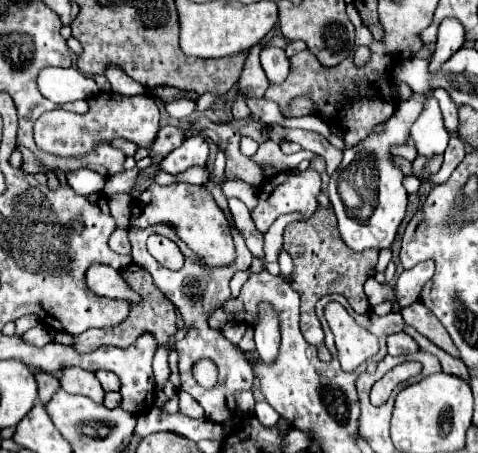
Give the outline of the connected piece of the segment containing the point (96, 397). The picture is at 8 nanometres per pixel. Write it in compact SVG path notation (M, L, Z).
M64 367L62 375L60 375L60 385L64 391L86 395L94 403L104 401L104 389L96 381L96 375L90 371L84 371L82 367Z

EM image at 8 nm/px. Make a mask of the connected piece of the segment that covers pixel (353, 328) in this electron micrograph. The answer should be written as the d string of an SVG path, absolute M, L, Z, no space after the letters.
M328 303L324 307L324 317L334 333L338 359L344 371L354 371L378 353L376 337L360 327L340 303Z

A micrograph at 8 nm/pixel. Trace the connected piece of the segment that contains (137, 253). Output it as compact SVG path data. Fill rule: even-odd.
M128 227L128 239L130 239L130 245L132 245L132 259L136 265L144 267L152 279L156 281L156 287L176 305L178 313L182 315L182 321L184 321L184 329L186 329L186 335L180 343L176 343L172 349L170 349L170 381L174 383L174 387L178 391L186 391L190 393L204 409L206 413L206 419L210 421L216 421L216 423L222 423L226 421L228 417L232 417L232 409L234 409L234 391L238 389L252 389L252 381L254 381L254 371L252 371L252 365L246 357L246 353L234 345L232 341L228 341L218 329L212 329L208 325L208 317L220 309L220 305L224 305L224 301L230 297L230 279L234 277L236 271L246 271L250 269L252 265L252 253L248 251L246 243L244 243L244 237L240 235L238 229L234 229L234 241L236 241L236 261L232 265L226 265L226 267L216 267L216 269L208 269L200 257L196 257L196 253L186 245L182 243L174 231L170 231L170 227L148 227L148 229L138 229L138 227ZM152 233L158 233L158 235L164 235L168 239L172 239L180 251L184 253L184 267L178 269L178 271L170 271L166 267L162 267L160 263L156 263L156 259L152 259L152 255L146 251L146 239L148 235ZM200 359L210 359L216 363L216 369L218 369L218 383L212 387L212 389L206 389L206 387L200 387L192 375L192 367L196 361Z

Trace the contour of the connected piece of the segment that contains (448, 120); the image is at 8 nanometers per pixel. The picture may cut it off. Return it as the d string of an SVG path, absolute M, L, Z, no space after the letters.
M436 89L434 97L436 97L438 103L440 103L446 129L448 129L450 133L456 133L456 131L458 131L458 107L456 107L456 103L448 97L448 93L446 93L444 89Z

